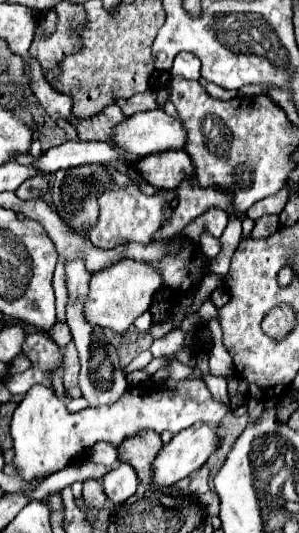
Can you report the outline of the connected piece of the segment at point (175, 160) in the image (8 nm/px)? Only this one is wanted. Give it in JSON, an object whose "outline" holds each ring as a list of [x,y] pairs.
{"outline":[[[186,151],[156,153],[140,159],[144,179],[156,189],[174,191],[182,181],[194,179],[194,165]]]}

